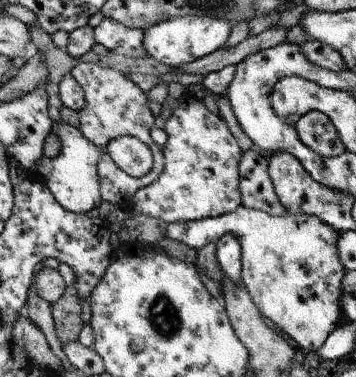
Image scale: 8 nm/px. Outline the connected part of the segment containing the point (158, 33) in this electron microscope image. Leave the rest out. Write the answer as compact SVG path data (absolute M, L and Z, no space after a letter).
M172 17L143 30L143 47L148 56L166 64L177 66L202 58L221 48L230 32L229 22L206 17Z

